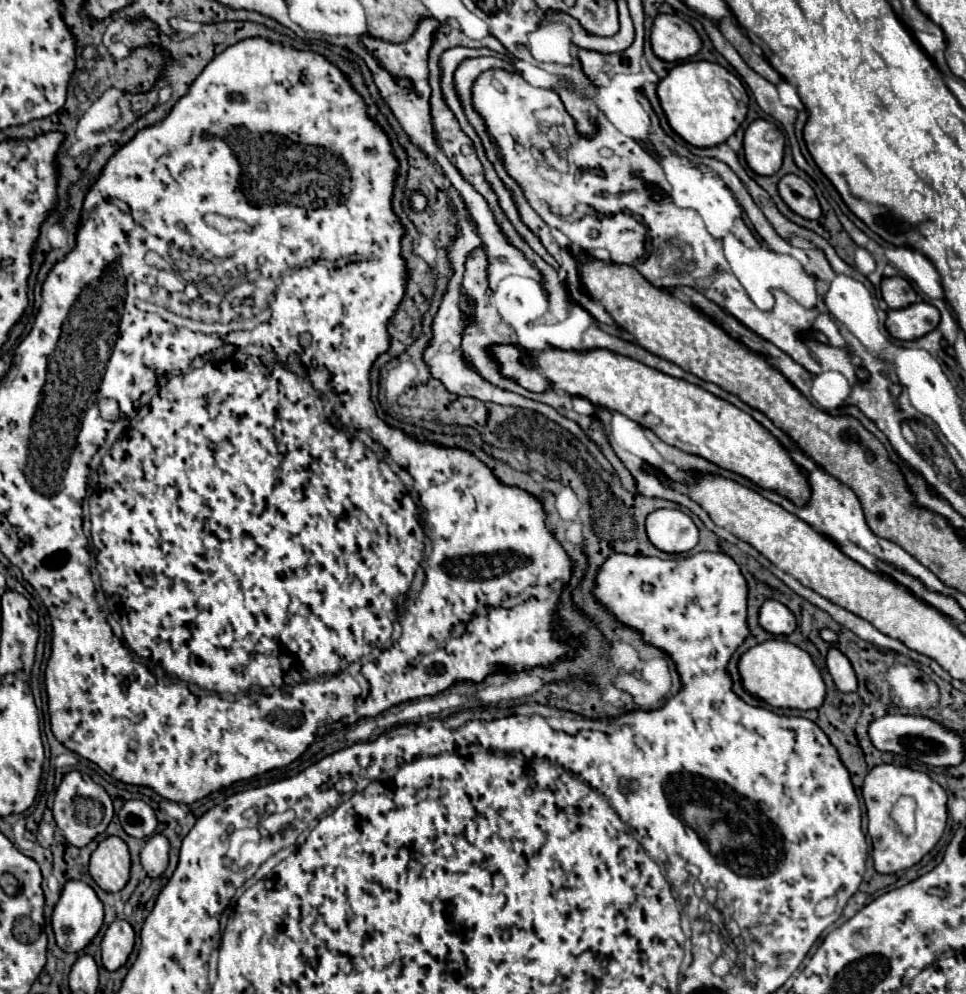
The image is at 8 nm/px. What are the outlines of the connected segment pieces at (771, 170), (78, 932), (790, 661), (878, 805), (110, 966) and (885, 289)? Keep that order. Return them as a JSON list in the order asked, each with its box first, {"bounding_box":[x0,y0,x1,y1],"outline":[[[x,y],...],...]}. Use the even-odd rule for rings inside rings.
[{"bounding_box":[745,120,785,176],"outline":[[[755,120],[745,130],[745,160],[757,174],[771,176],[781,168],[785,138],[769,120]]]},{"bounding_box":[51,880,103,952],"outline":[[[69,880],[63,886],[61,898],[55,904],[55,910],[53,910],[53,916],[51,916],[51,926],[53,926],[57,946],[65,952],[79,952],[95,938],[101,924],[103,924],[103,904],[97,898],[95,890],[91,886],[87,886],[85,882]]]},{"bounding_box":[737,640,825,710],"outline":[[[767,640],[749,648],[737,662],[743,690],[773,708],[813,710],[823,704],[825,684],[811,656],[787,640]]]},{"bounding_box":[863,764,947,874],"outline":[[[893,764],[875,766],[865,776],[863,800],[867,806],[869,836],[873,842],[873,864],[879,874],[895,874],[899,870],[905,870],[905,868],[911,868],[913,864],[917,864],[927,852],[931,852],[935,848],[935,844],[939,842],[939,838],[945,830],[945,824],[947,824],[945,790],[935,780],[931,780],[927,774],[905,768],[905,766],[893,766]],[[901,796],[911,796],[917,802],[917,828],[915,828],[915,834],[911,834],[911,836],[903,834],[891,816],[893,806],[897,804],[897,800]]]},{"bounding_box":[101,920,135,972],"outline":[[[125,920],[111,922],[101,942],[103,966],[111,972],[121,968],[127,962],[129,954],[133,952],[133,944],[135,944],[135,932],[131,924]]]},{"bounding_box":[881,276,917,308],"outline":[[[903,276],[883,278],[881,294],[883,294],[883,300],[887,302],[889,308],[905,308],[905,306],[913,304],[917,298],[911,282],[905,280]]]}]

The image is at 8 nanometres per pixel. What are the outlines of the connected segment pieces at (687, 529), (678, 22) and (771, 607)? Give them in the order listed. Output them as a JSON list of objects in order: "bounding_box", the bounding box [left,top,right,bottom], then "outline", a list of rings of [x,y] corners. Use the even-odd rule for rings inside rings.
[{"bounding_box":[647,510,699,554],"outline":[[[655,510],[647,516],[649,542],[667,554],[689,552],[699,542],[699,530],[681,510]]]},{"bounding_box":[651,14,701,60],"outline":[[[659,14],[651,30],[653,52],[665,60],[685,60],[701,50],[701,38],[695,28],[675,14]]]},{"bounding_box":[759,600,797,636],"outline":[[[765,600],[759,608],[759,626],[763,626],[763,630],[771,634],[789,636],[797,624],[793,612],[787,606],[777,600]]]}]

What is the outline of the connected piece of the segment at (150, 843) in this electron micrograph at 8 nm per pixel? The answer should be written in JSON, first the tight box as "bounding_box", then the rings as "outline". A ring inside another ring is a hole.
{"bounding_box":[141,834,169,878],"outline":[[[163,834],[147,838],[145,848],[141,850],[141,864],[151,878],[157,878],[165,872],[169,864],[169,840]]]}

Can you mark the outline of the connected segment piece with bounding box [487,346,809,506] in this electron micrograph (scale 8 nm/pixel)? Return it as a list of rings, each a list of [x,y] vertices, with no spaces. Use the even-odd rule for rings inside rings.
[[[487,346],[487,354],[499,358],[503,378],[515,378],[515,382],[529,392],[559,390],[569,396],[587,398],[595,406],[631,418],[663,442],[703,456],[725,470],[749,478],[761,488],[779,492],[797,506],[809,500],[809,484],[789,452],[749,414],[695,384],[651,370],[633,358],[611,354],[611,350],[561,350],[547,346],[537,352],[527,352],[521,346]],[[519,354],[527,354],[527,366],[519,362]]]

